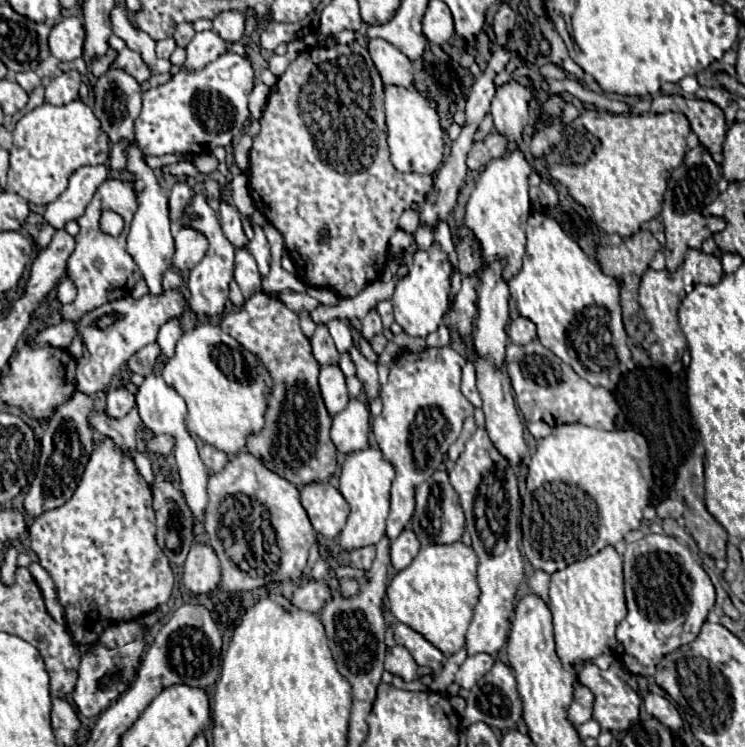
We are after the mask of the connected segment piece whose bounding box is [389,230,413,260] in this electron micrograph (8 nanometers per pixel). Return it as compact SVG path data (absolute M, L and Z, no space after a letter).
M397 230L397 232L395 232L395 236L393 236L393 238L391 238L391 242L389 242L389 258L393 260L393 256L395 256L395 254L399 254L401 250L405 250L405 248L411 244L411 240L413 240L413 236L405 234L403 230Z

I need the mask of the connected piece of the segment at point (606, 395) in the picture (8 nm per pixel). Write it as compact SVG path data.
M539 340L527 346L509 344L507 346L507 372L515 390L515 402L527 422L545 420L549 426L581 422L591 428L615 430L615 418L619 414L619 404L607 388L597 388L583 380L569 364L559 360L549 348Z

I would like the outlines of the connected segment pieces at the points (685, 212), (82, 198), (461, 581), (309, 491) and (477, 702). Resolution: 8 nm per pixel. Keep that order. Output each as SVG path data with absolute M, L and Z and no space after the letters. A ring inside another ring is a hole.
M695 146L693 150L689 150L683 164L671 172L663 210L661 210L661 220L665 224L665 238L667 238L667 244L663 246L663 254L666 258L666 270L669 272L675 272L683 264L687 250L701 249L707 238L725 228L726 223L722 218L706 217L701 214L701 210L719 196L717 178L721 178L719 166L713 162L709 152L705 152L705 148L701 146ZM699 202L701 202L701 210L699 210ZM709 219L715 220L710 222Z
M83 166L79 170L75 170L69 178L69 186L67 190L53 200L51 204L47 204L45 210L45 220L53 226L53 228L63 228L65 222L69 220L77 220L89 200L93 198L93 192L107 180L107 166Z
M463 542L451 546L425 546L413 562L397 572L387 588L393 616L429 640L443 656L453 656L465 646L473 608L481 588L477 582L477 556Z
M329 482L301 486L301 504L307 510L313 528L325 538L335 538L349 516L349 504Z
M497 660L493 668L481 680L477 680L477 686L471 688L465 712L461 714L461 724L467 728L473 722L485 722L491 728L511 730L511 728L517 728L517 722L521 720L521 716L523 716L523 700L517 692L515 676L507 664Z

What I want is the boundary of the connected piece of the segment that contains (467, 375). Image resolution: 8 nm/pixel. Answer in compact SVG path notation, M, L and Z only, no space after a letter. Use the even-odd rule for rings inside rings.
M469 360L463 368L463 378L461 378L461 392L463 396L473 404L473 406L481 406L481 398L479 398L479 392L475 388L475 368L473 368L473 362Z

